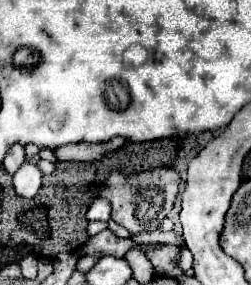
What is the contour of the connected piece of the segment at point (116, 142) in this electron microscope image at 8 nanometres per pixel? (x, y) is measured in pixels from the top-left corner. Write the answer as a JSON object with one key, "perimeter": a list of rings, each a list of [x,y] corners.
{"perimeter":[[[112,137],[110,141],[104,143],[74,143],[74,145],[62,145],[58,149],[54,149],[54,155],[58,161],[94,161],[100,159],[102,155],[106,155],[108,151],[116,151],[118,147],[122,147],[126,141],[122,137]]]}

